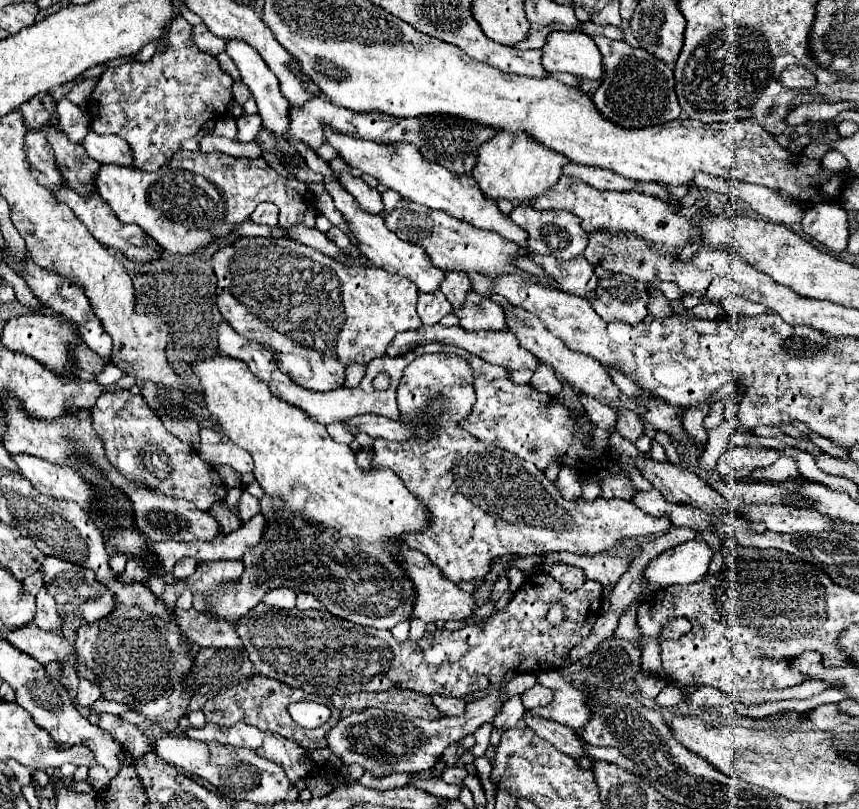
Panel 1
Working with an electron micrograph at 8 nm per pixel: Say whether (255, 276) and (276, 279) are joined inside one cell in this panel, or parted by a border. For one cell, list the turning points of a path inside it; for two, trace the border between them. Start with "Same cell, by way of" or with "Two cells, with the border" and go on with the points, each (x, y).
Same cell, by way of (266, 273)

